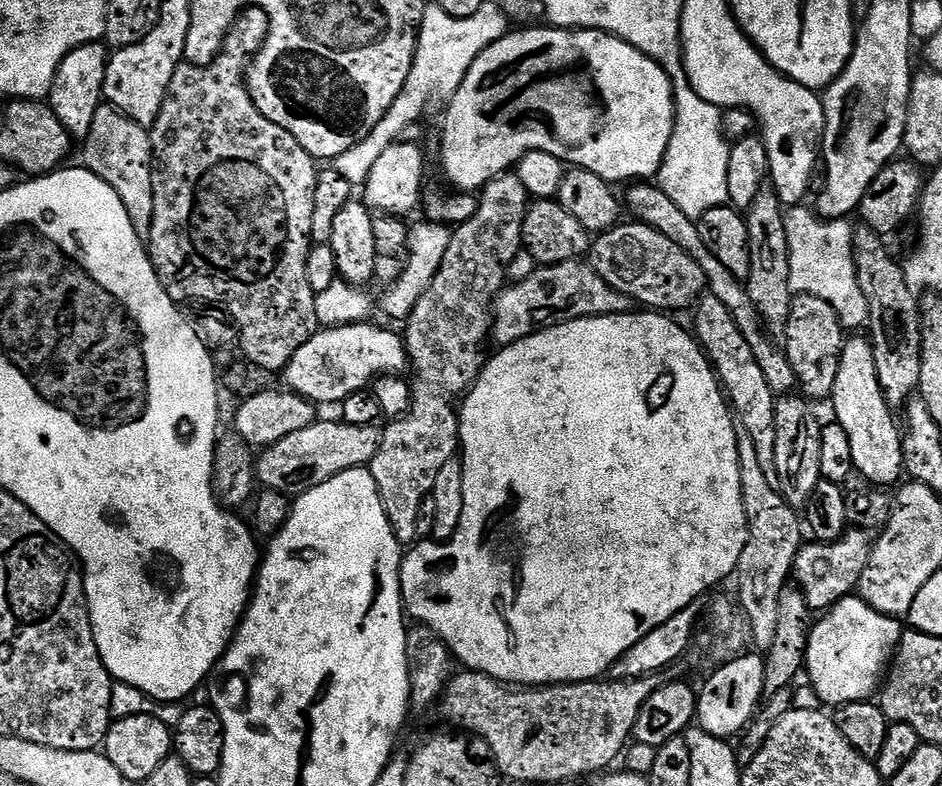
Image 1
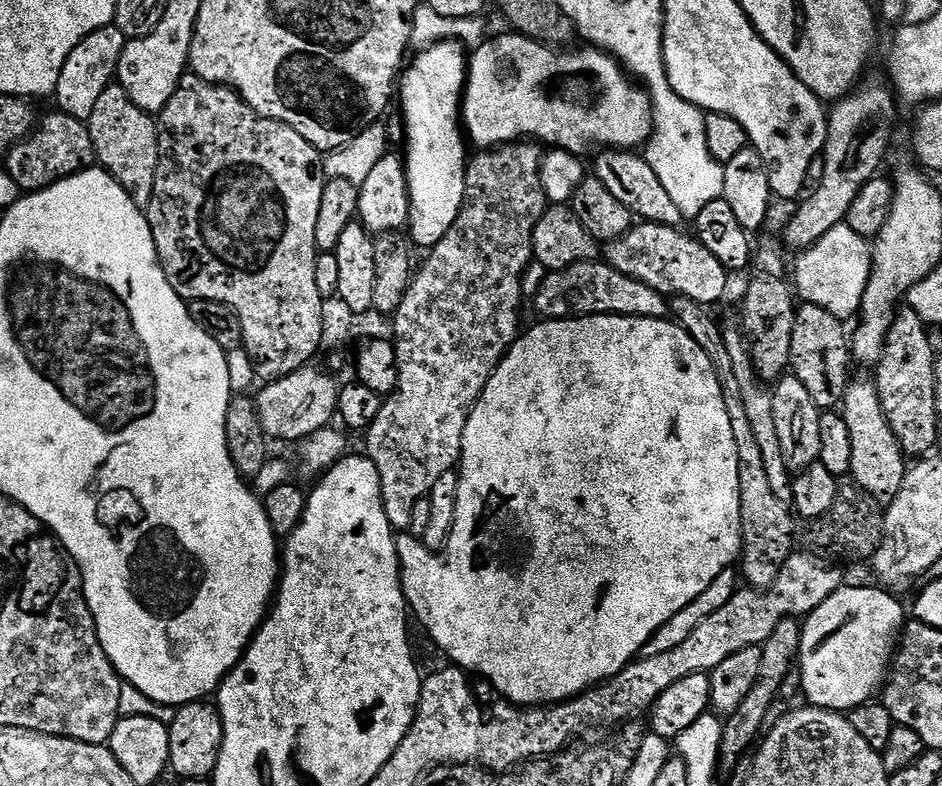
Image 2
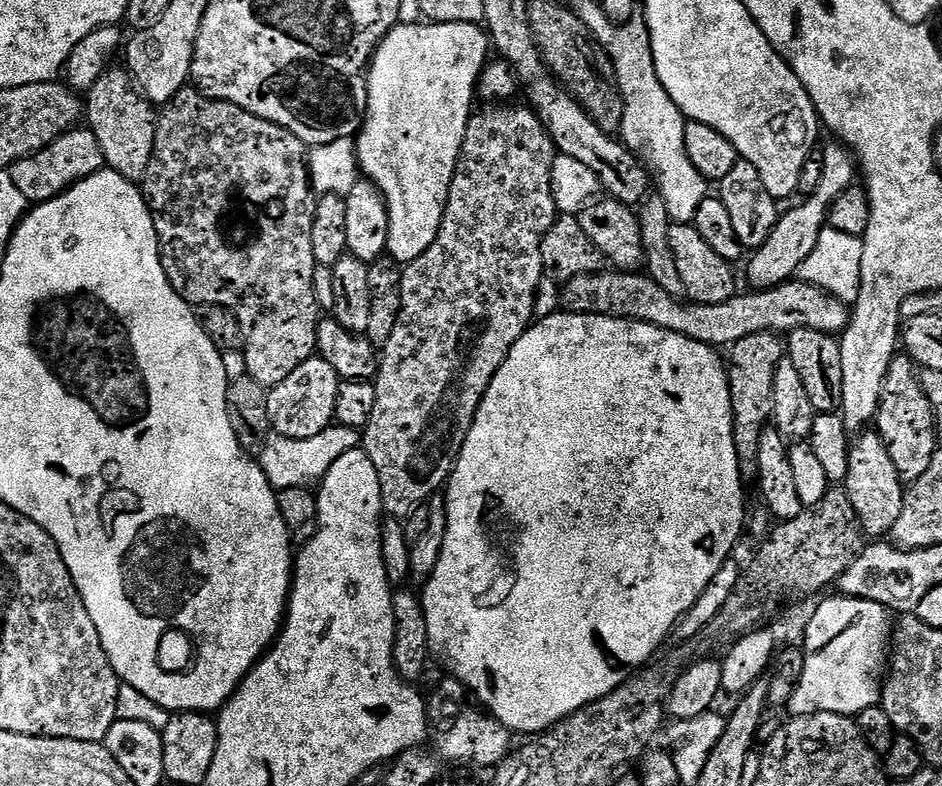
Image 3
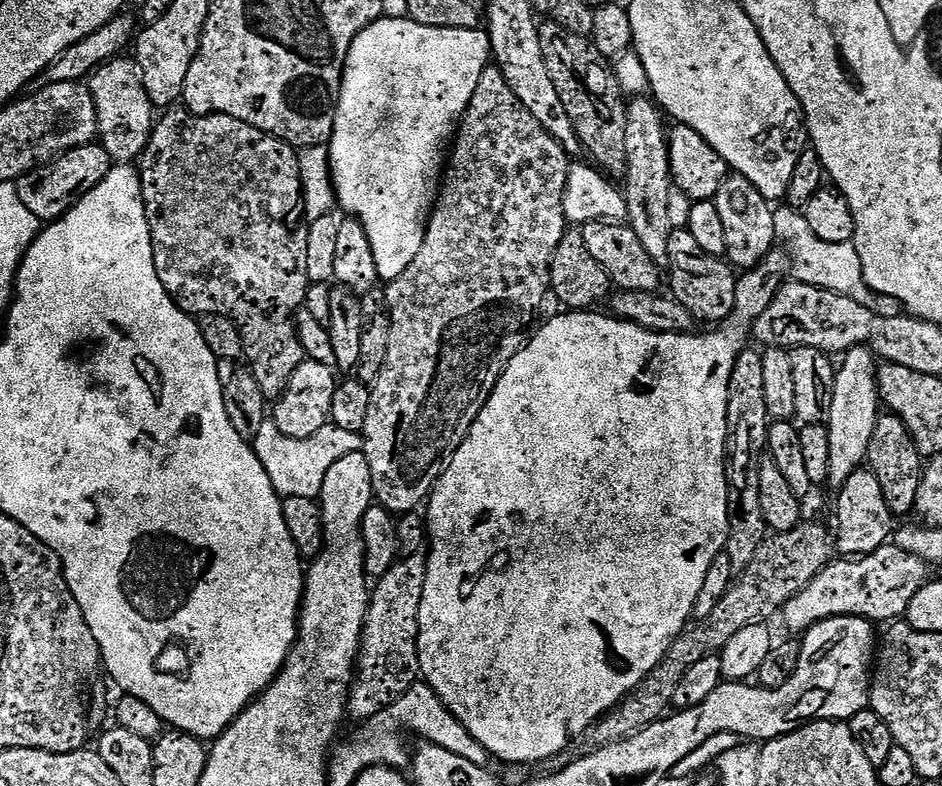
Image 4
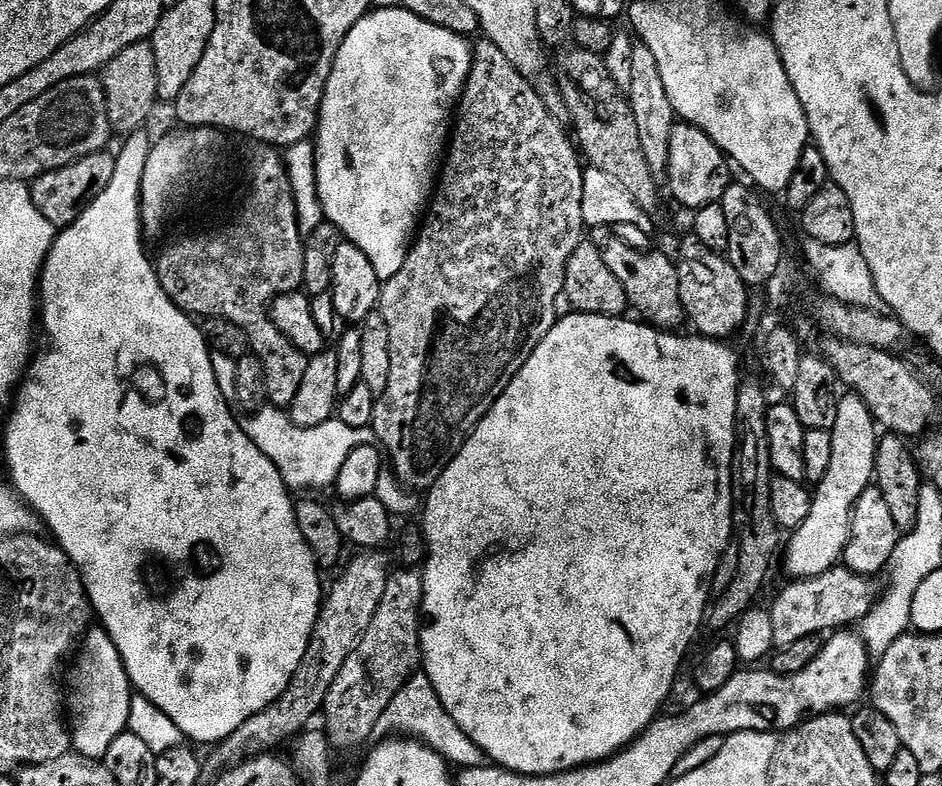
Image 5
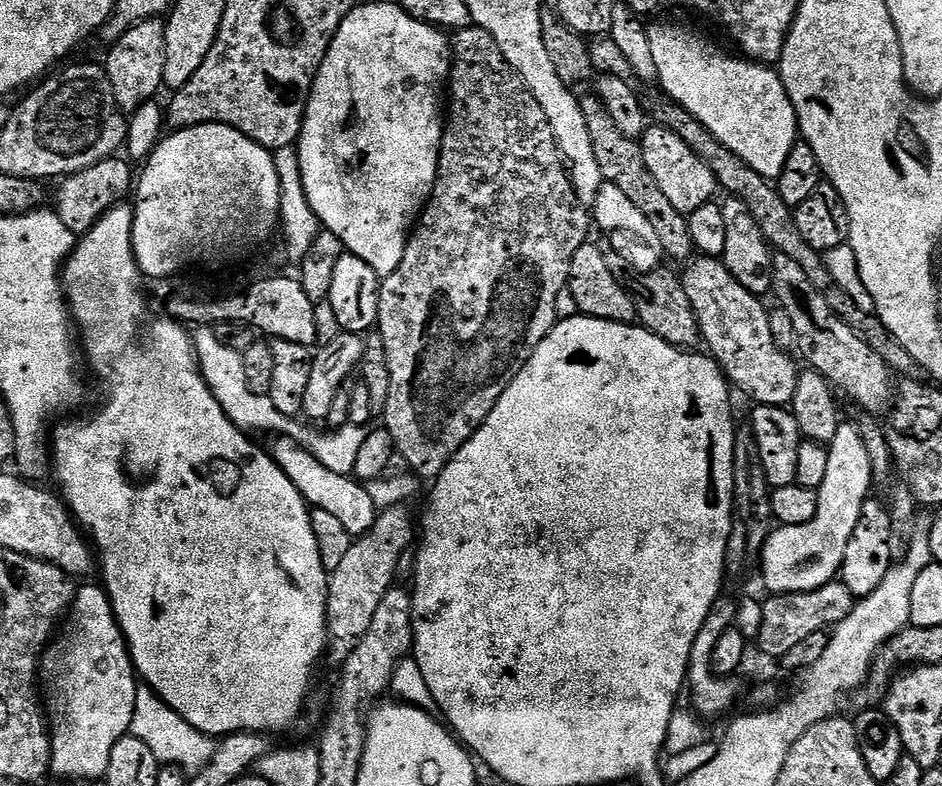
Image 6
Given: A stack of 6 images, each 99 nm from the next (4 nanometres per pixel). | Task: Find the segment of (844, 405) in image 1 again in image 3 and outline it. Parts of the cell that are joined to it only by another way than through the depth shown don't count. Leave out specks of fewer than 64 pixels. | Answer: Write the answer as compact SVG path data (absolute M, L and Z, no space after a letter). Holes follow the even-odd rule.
M868 430L857 435L851 445L848 454L846 491L856 511L856 519L860 521L861 529L872 538L887 537L902 512L906 488L898 470L894 470L894 462L890 462L890 454L882 438L875 431Z

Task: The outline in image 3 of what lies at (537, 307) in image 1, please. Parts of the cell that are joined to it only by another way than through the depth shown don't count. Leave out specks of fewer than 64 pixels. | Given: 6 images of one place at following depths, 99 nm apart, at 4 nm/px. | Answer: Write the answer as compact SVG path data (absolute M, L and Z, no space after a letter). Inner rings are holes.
M605 270L603 272L591 272L588 276L575 276L573 280L563 281L560 292L559 307L566 312L578 314L594 314L595 316L620 316L624 320L641 320L647 324L653 324L666 330L674 330L683 336L689 336L691 340L697 340L703 344L711 344L713 348L723 349L723 344L733 346L740 339L746 338L755 332L773 332L777 334L791 334L799 328L809 328L829 334L840 334L848 325L850 308L837 296L830 296L820 288L803 282L785 282L776 288L749 291L749 296L733 294L729 300L723 300L717 304L697 304L687 302L683 304L671 296L669 289L662 285L656 285L647 274L641 276L632 270Z

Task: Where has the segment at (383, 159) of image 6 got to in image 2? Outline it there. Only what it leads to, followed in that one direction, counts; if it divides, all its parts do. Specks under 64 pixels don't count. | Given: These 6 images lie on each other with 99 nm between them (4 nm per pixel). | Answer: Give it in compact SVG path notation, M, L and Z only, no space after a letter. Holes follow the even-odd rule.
M437 42L420 50L416 61L407 65L398 88L398 104L404 107L404 124L408 127L408 156L406 171L408 179L409 214L407 227L412 228L410 240L417 248L430 250L454 226L458 214L464 205L464 169L466 155L464 144L466 136L462 131L462 97L468 78L468 60L466 52L456 42Z

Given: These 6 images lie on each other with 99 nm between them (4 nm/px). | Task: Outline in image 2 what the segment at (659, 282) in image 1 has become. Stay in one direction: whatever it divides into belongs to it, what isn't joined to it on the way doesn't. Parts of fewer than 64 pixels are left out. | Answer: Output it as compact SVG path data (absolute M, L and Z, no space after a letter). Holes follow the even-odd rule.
M640 222L629 228L619 240L609 243L605 252L603 249L602 256L613 268L630 278L656 286L665 276L673 293L698 304L712 306L715 300L723 298L730 273L722 266L722 262L718 262L718 258L714 258L714 254L710 254L710 250L706 250L706 246L702 246L689 233L688 236L680 228Z

